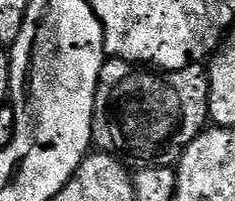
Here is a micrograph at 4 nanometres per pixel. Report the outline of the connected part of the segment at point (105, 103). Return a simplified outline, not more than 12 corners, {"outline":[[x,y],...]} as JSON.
{"outline":[[102,64],[93,144],[169,169],[207,128],[210,74]]}

